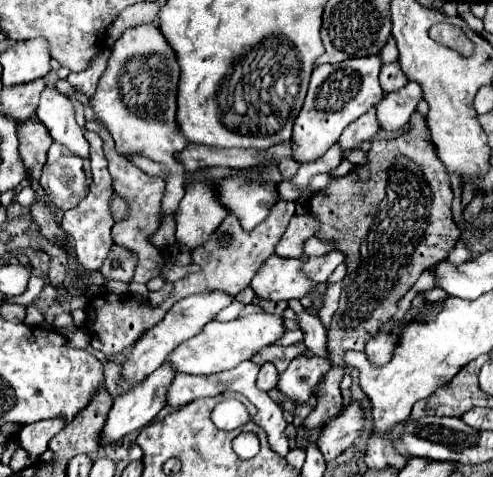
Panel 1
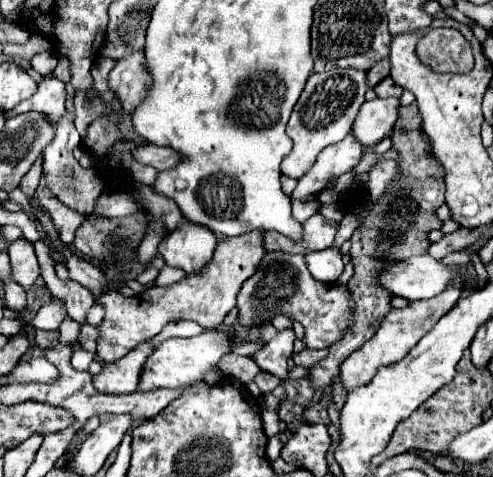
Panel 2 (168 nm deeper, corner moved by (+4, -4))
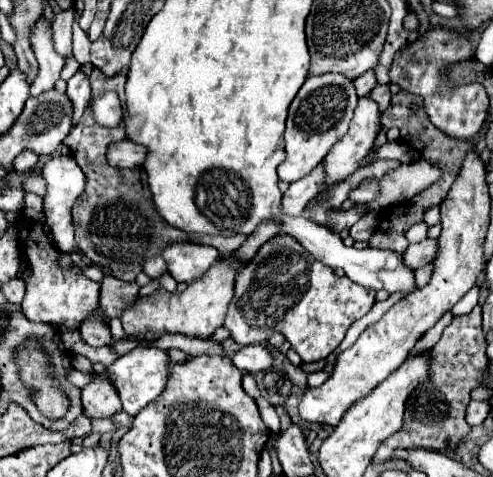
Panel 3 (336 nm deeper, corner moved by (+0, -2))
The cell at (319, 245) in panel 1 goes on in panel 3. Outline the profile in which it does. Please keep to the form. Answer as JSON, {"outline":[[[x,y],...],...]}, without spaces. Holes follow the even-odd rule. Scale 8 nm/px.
{"outline":[[[418,159],[412,165],[400,165],[398,169],[386,173],[380,179],[380,195],[376,197],[376,211],[406,203],[418,191],[430,187],[440,177],[440,167],[428,163],[426,159]]]}

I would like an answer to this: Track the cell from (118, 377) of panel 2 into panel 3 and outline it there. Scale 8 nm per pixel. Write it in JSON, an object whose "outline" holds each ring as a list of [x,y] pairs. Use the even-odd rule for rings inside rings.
{"outline":[[[96,377],[82,389],[82,409],[88,419],[106,419],[120,413],[122,403],[114,387],[104,377]]]}

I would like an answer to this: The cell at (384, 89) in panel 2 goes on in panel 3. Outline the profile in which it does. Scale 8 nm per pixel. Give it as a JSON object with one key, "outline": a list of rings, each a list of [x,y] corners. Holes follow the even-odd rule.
{"outline":[[[376,85],[376,87],[372,89],[370,97],[378,103],[380,113],[384,113],[384,111],[386,111],[386,107],[390,105],[390,89],[388,89],[388,85]]]}

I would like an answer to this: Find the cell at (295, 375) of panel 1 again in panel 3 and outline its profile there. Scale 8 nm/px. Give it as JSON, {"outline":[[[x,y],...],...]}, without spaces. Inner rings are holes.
{"outline":[[[246,345],[234,355],[234,365],[248,373],[268,371],[272,369],[272,355],[266,345]]]}

